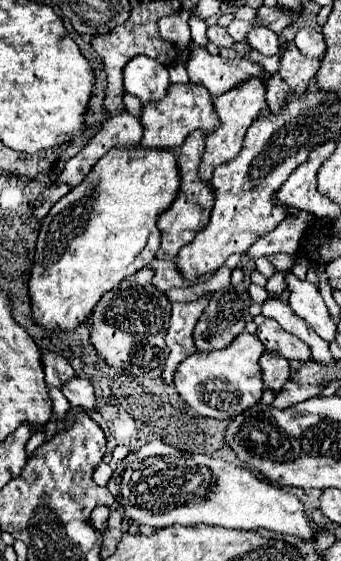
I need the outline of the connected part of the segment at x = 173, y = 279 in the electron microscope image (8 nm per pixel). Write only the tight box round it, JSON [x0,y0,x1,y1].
[148,260,212,290]

